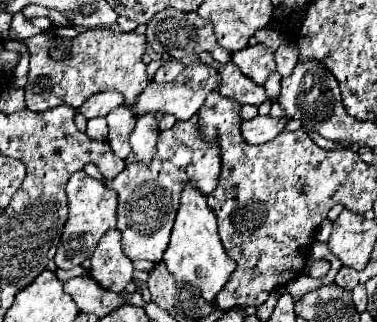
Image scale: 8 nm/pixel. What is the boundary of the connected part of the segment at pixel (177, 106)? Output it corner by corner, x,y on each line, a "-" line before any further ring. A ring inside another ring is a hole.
191,62
177,80
173,82
165,82
165,84
157,84
157,82
149,82
149,86
137,96
137,100
133,104
125,104
125,108
129,108
135,116
145,116
145,114
173,114
177,120
189,120
199,108
201,102
205,100
205,94
213,92
217,88
217,74
213,74
213,70
209,66
205,66
203,62

